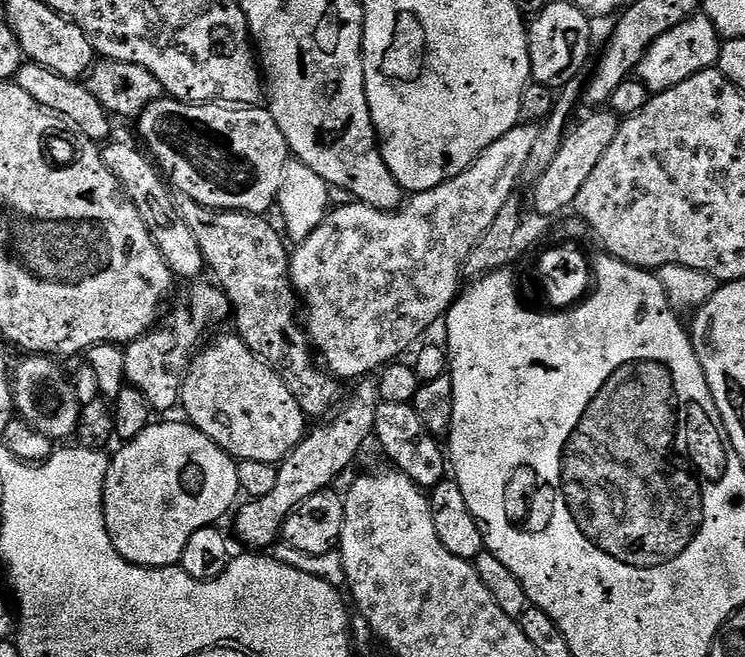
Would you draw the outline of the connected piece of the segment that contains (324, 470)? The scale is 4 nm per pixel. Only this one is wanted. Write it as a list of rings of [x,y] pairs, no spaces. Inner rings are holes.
[[[372,378],[365,379],[356,386],[356,397],[348,405],[343,405],[344,413],[337,420],[332,420],[313,432],[311,429],[302,443],[279,465],[278,486],[274,486],[270,494],[249,499],[244,502],[248,504],[239,505],[235,513],[237,516],[234,536],[241,545],[249,544],[252,547],[249,549],[252,550],[268,550],[275,540],[281,539],[284,524],[300,504],[314,498],[314,494],[331,489],[335,485],[332,483],[355,462],[356,455],[364,448],[364,443],[373,439],[376,430],[376,407],[381,403],[380,389],[377,381]]]

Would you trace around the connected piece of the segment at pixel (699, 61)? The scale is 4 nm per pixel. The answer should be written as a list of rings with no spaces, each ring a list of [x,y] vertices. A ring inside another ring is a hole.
[[[689,16],[652,43],[640,63],[638,79],[652,94],[670,90],[670,86],[678,86],[678,82],[686,82],[694,74],[717,67],[721,43],[720,31],[709,16]]]

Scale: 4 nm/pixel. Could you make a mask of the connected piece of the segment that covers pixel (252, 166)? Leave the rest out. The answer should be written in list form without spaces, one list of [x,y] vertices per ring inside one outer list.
[[[165,98],[151,104],[150,107],[138,117],[138,125],[140,124],[140,136],[145,140],[147,151],[151,157],[159,164],[163,175],[174,185],[175,191],[181,192],[184,196],[189,196],[196,204],[201,204],[202,207],[208,208],[204,210],[215,210],[218,212],[249,212],[255,216],[271,213],[274,205],[280,199],[280,187],[284,181],[284,171],[290,159],[288,151],[288,143],[282,134],[282,130],[278,130],[278,122],[274,122],[271,111],[264,106],[229,106],[226,104],[187,104],[181,100]]]

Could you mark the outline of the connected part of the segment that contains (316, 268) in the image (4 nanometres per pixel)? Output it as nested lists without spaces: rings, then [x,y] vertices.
[[[534,124],[511,128],[506,136],[498,138],[498,142],[486,146],[484,153],[465,172],[429,192],[415,193],[397,211],[383,212],[359,202],[333,207],[315,231],[299,241],[297,248],[300,249],[297,252],[295,249],[290,256],[292,284],[306,309],[306,330],[315,351],[322,360],[324,355],[323,363],[331,375],[347,382],[379,373],[385,366],[399,361],[403,357],[400,355],[431,324],[445,319],[461,291],[460,278],[465,275],[467,259],[492,224],[502,216],[508,199],[518,189],[522,170],[529,161],[539,132]]]

